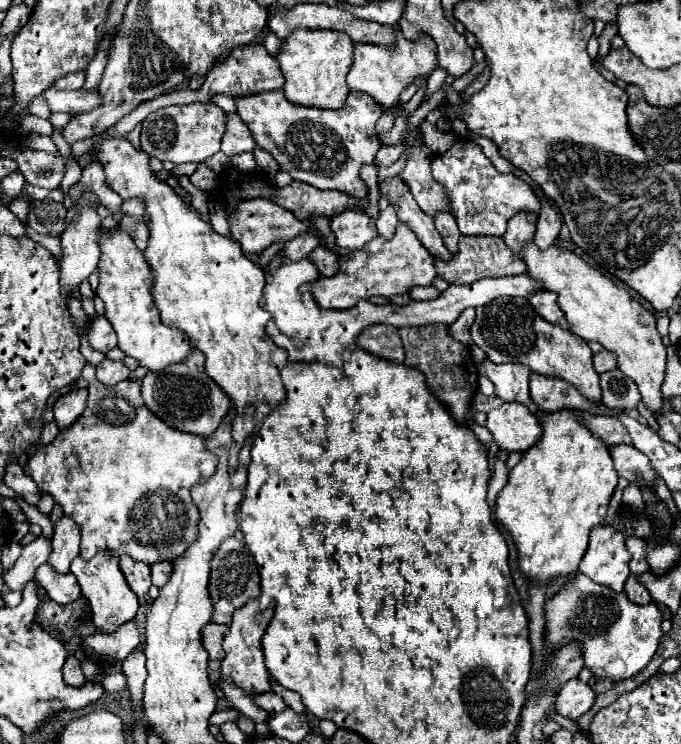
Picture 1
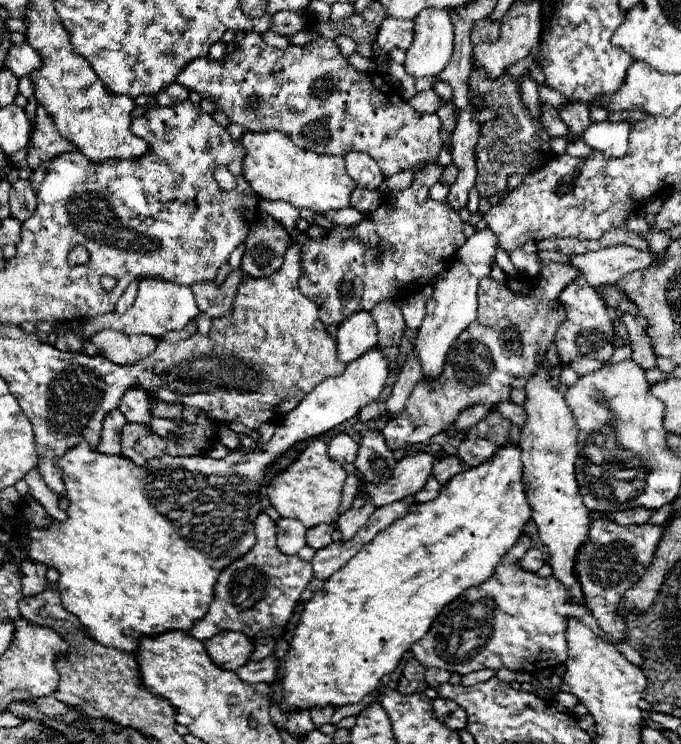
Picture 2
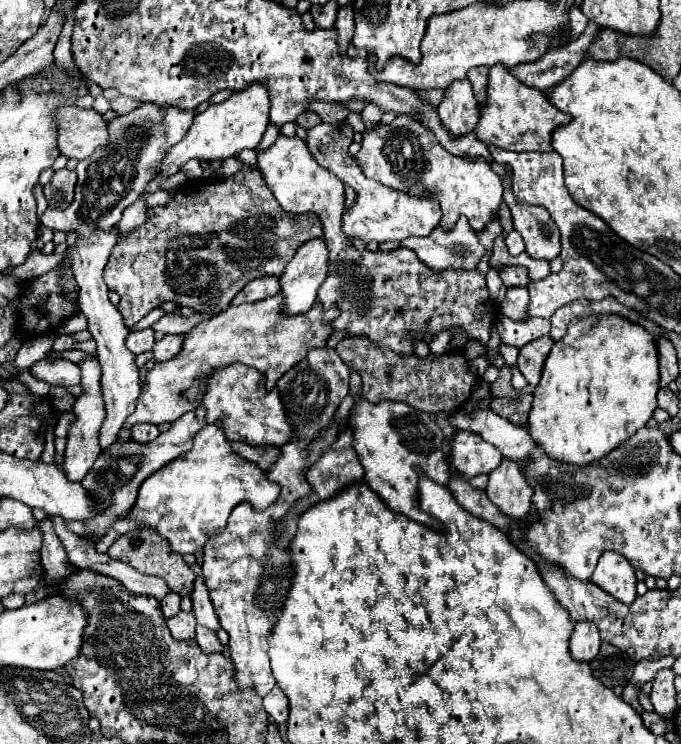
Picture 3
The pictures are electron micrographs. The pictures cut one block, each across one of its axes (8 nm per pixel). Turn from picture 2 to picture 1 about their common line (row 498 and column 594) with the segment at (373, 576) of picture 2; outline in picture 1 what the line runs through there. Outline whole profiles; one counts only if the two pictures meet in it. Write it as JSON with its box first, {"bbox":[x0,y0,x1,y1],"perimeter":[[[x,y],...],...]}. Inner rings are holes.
{"bbox":[496,408,618,588],"perimeter":[[[560,408],[560,412],[550,412],[546,416],[540,418],[540,426],[542,426],[542,438],[522,454],[520,462],[510,470],[508,474],[508,484],[500,490],[498,498],[496,498],[496,518],[498,522],[512,534],[514,542],[516,542],[516,548],[518,548],[518,568],[528,576],[530,584],[536,584],[540,588],[546,588],[556,576],[570,576],[572,572],[578,570],[578,564],[588,548],[588,534],[592,530],[592,526],[600,526],[606,518],[606,512],[608,512],[608,504],[610,504],[610,498],[614,494],[614,488],[618,484],[618,476],[616,476],[616,470],[614,470],[614,464],[612,464],[612,456],[608,452],[608,444],[604,440],[600,440],[598,436],[592,436],[592,432],[588,432],[588,428],[584,428],[584,424],[580,424],[580,420],[576,420],[576,416],[572,416],[574,410],[570,408]]]}

